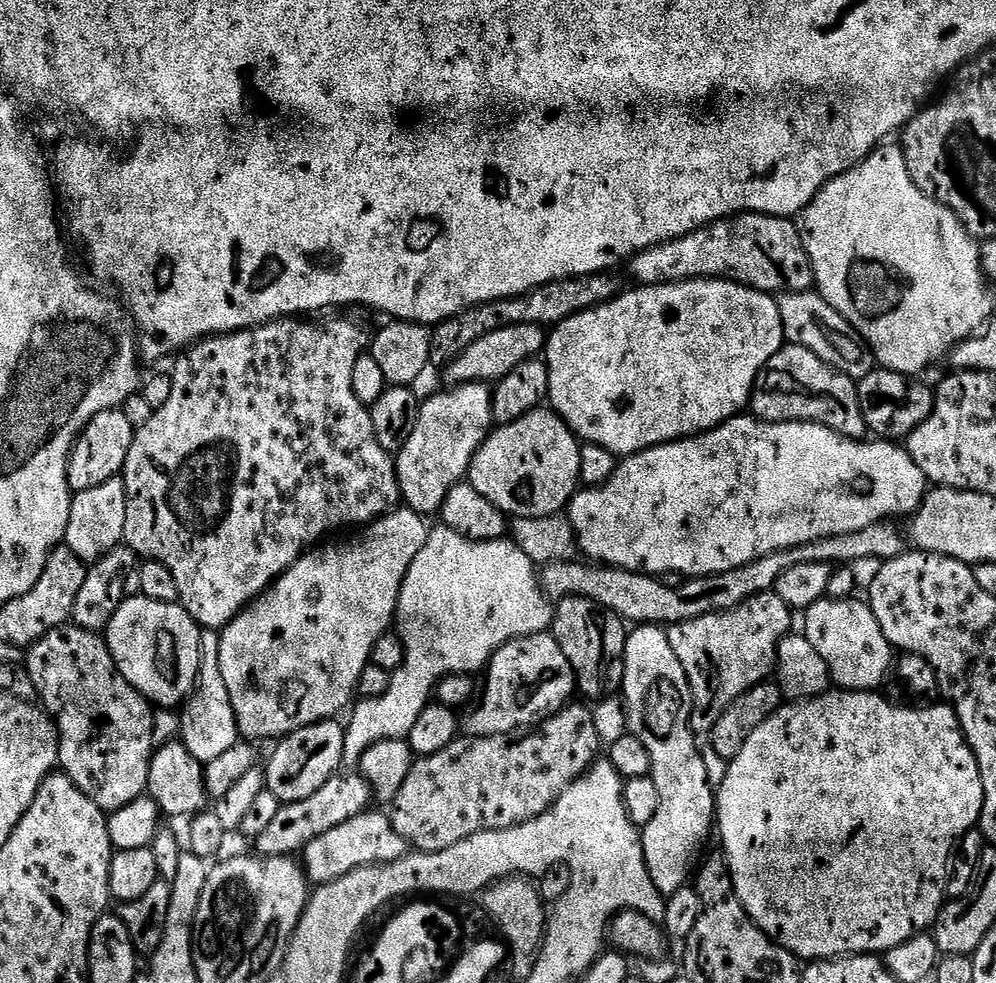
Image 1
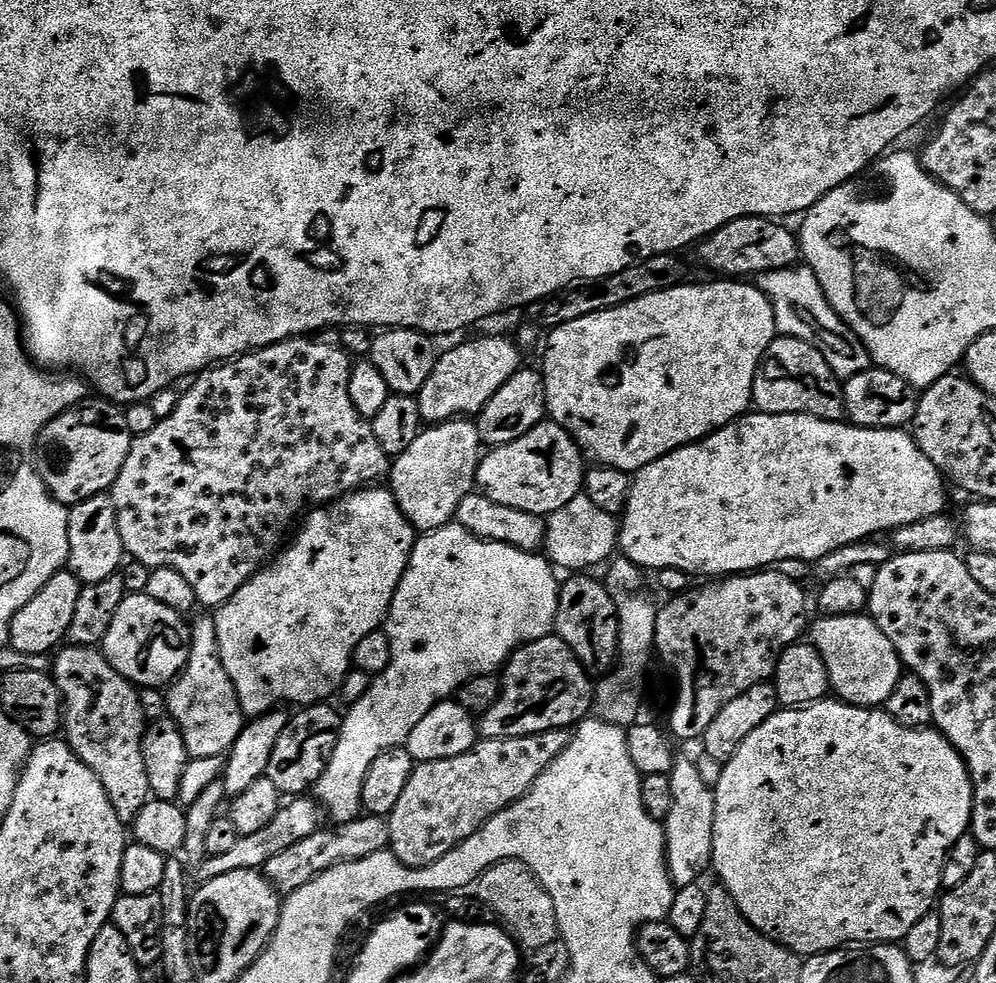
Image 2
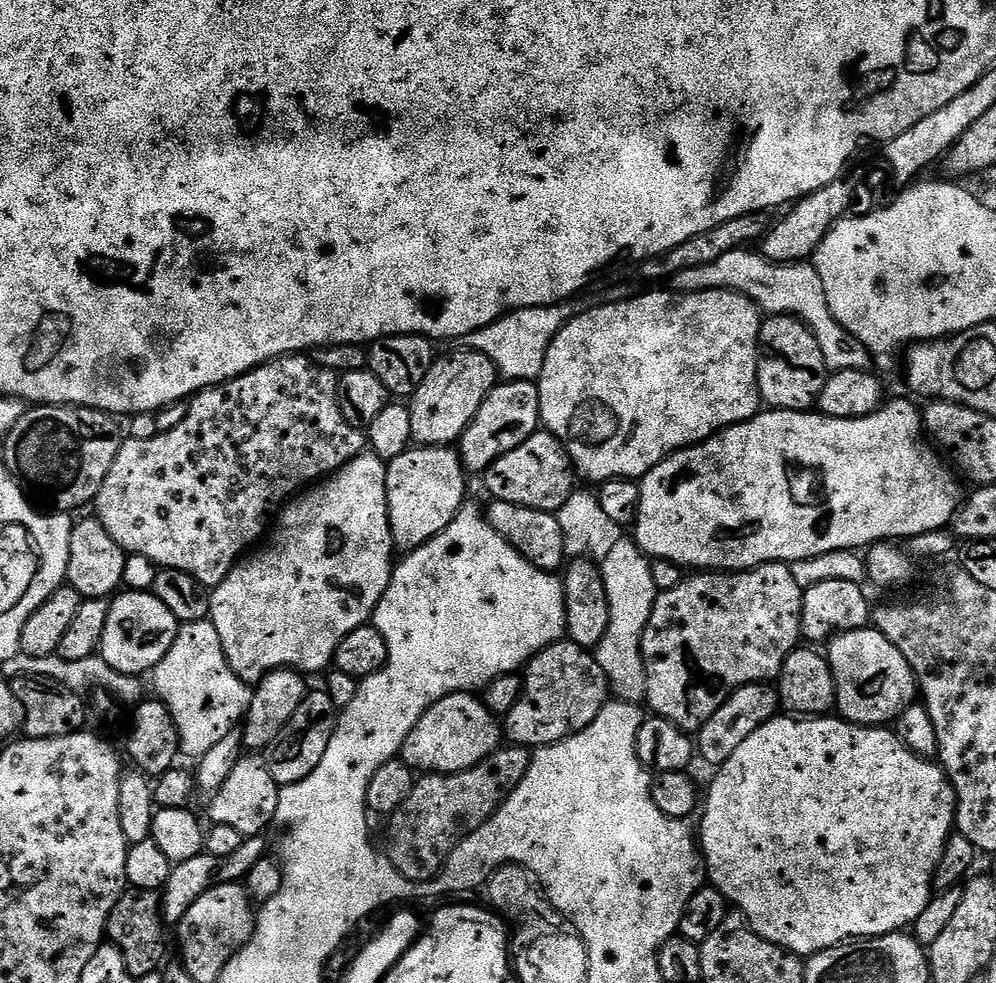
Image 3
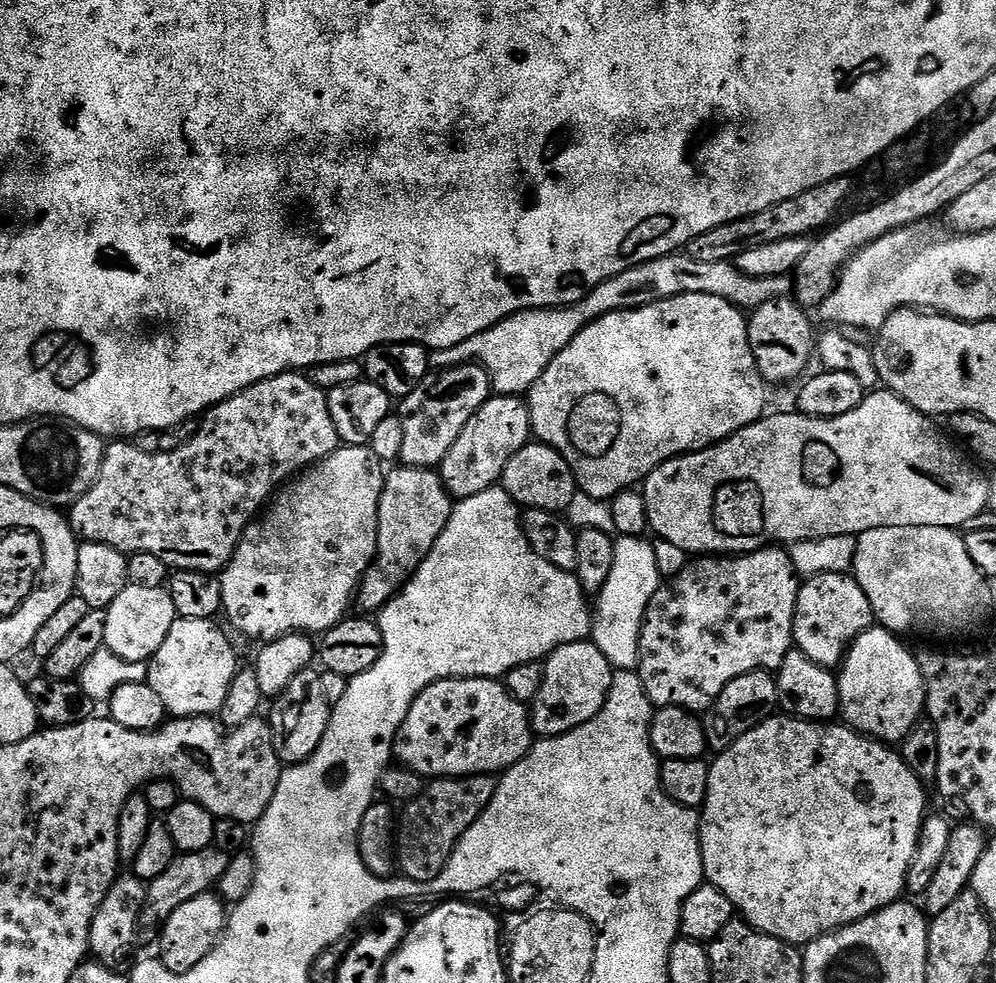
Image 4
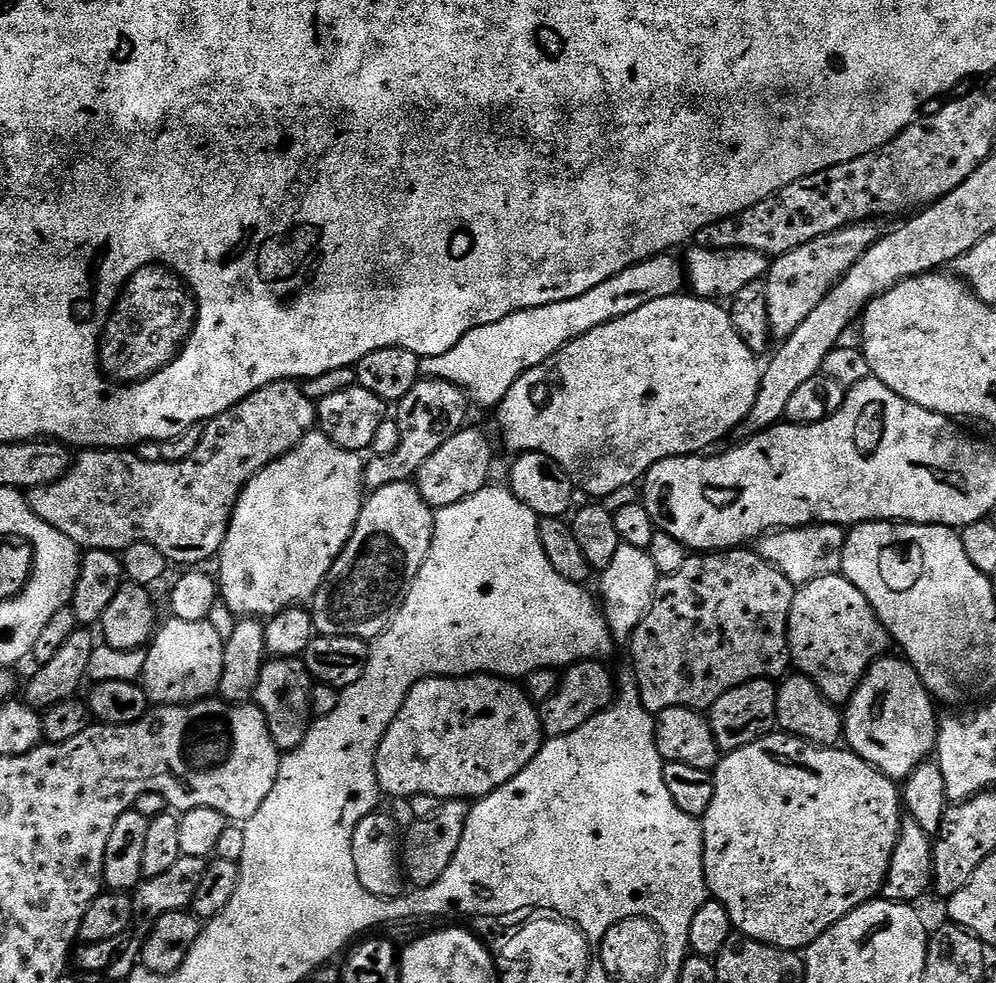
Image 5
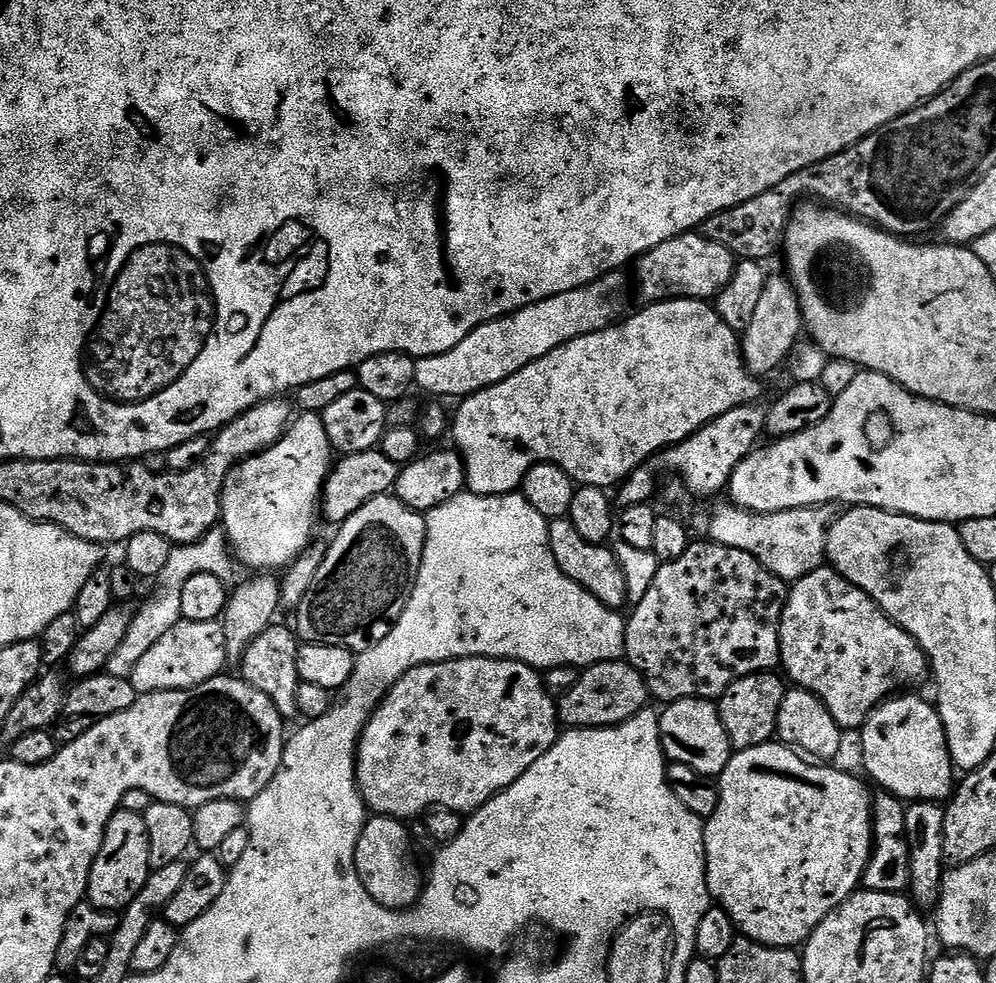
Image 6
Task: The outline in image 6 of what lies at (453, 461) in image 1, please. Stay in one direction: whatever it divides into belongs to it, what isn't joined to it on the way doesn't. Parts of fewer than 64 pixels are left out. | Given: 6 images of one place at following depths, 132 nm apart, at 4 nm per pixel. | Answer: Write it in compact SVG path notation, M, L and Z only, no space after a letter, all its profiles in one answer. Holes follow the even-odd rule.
M389 494L366 502L337 532L306 598L296 607L294 631L303 643L342 646L359 654L382 642L406 610L424 557L426 519Z

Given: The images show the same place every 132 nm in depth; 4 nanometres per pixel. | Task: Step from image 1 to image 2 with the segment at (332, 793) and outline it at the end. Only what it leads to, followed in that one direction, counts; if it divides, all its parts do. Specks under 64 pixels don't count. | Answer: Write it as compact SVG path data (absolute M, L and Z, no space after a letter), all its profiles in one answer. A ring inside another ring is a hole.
M301 794L289 799L286 806L281 806L278 814L274 814L274 822L270 822L270 826L257 830L255 834L241 836L240 841L234 846L234 850L229 850L226 854L208 856L199 864L195 869L197 881L213 880L220 878L222 874L230 874L234 870L243 868L263 869L264 864L270 862L270 858L274 858L274 854L282 854L282 850L294 846L294 842L302 842L321 831L320 812L322 813L321 805L311 795Z

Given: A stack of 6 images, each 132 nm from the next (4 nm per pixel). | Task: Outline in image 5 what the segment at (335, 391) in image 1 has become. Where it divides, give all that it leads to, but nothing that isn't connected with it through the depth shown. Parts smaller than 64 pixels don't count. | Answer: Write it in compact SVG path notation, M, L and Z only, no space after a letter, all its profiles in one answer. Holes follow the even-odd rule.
M275 380L272 384L267 384L262 390L258 390L254 394L247 396L242 402L238 402L230 410L226 410L222 414L218 414L213 420L204 424L204 433L202 434L202 442L198 446L198 450L194 450L194 454L190 454L190 458L186 458L182 462L174 462L166 464L160 462L144 462L136 456L132 450L109 450L107 448L93 448L84 450L73 459L71 468L62 478L58 478L53 484L46 484L31 489L27 493L26 499L30 507L34 510L34 514L38 518L42 518L42 522L46 522L50 526L54 526L54 530L58 530L62 534L66 534L66 538L70 538L76 543L77 549L80 550L106 550L107 552L115 552L123 554L128 548L134 546L135 543L146 543L154 546L161 552L168 562L173 565L188 564L184 566L204 566L208 559L219 557L220 547L226 538L226 530L228 523L232 517L232 511L236 505L236 499L242 494L242 490L246 486L246 482L250 482L250 478L254 478L254 474L258 474L258 470L262 470L270 462L274 462L278 458L282 458L290 450L294 450L294 446L298 446L298 442L302 442L304 435L313 431L317 427L316 404L306 398L303 387L294 380Z

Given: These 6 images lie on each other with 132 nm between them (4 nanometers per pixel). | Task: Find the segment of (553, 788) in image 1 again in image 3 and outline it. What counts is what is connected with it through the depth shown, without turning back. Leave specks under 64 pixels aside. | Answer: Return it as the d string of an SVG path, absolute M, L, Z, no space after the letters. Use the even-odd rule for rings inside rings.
M501 746L473 768L461 772L424 774L410 790L410 798L387 817L386 855L408 880L434 880L447 864L450 854L474 830L478 830L526 778L532 752L523 746Z

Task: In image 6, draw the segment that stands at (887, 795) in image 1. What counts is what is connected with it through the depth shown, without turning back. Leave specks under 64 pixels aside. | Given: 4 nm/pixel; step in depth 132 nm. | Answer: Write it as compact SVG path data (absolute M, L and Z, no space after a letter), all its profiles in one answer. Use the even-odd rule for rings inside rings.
M769 742L754 746L750 750L736 752L730 758L726 770L718 777L720 797L718 810L704 825L704 845L706 846L706 878L713 901L734 922L741 937L765 944L771 948L796 948L803 945L812 931L842 902L846 902L861 887L866 866L872 860L872 801L873 795L856 776L843 772L836 766L825 766L820 762L809 762L795 748L779 742Z

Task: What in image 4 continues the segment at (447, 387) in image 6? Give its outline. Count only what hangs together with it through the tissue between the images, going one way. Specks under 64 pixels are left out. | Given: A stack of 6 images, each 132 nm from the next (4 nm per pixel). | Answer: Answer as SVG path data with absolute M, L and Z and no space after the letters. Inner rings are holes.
M673 254L642 262L598 287L590 289L578 302L564 308L531 308L529 312L519 312L495 324L490 330L470 338L453 348L436 350L431 353L433 369L456 368L459 364L478 362L485 368L492 383L493 393L502 396L523 397L532 385L542 378L546 366L586 326L611 312L621 312L627 308L641 308L666 298L682 294L710 294L722 298L735 308L751 310L770 302L774 297L784 298L793 291L794 284L788 276L774 278L754 278L747 276L731 260L722 262L694 262L687 254Z

